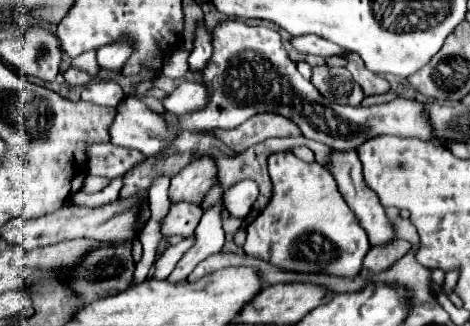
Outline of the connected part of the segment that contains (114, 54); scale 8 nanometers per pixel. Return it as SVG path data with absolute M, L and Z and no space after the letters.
M122 41L122 43L114 43L114 45L106 45L106 47L100 47L96 51L96 59L98 59L98 65L106 71L118 71L124 61L130 57L132 53L132 47Z

